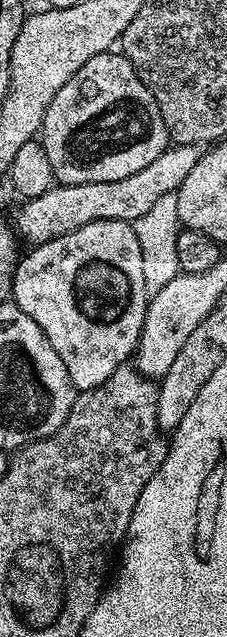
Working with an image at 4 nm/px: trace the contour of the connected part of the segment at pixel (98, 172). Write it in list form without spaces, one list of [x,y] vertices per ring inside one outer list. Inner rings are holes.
[[[115,50],[90,57],[50,101],[39,142],[50,157],[52,178],[57,184],[82,185],[94,181],[122,181],[138,169],[146,169],[154,157],[170,146],[158,101],[142,85],[134,65]]]

